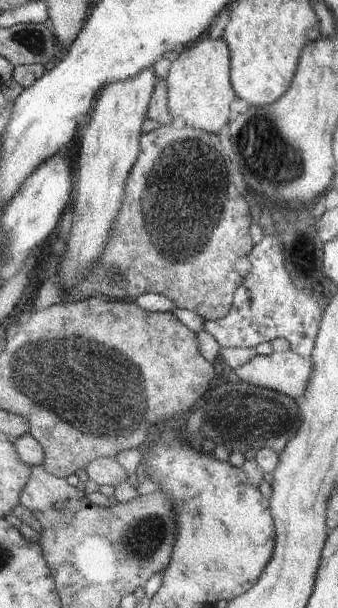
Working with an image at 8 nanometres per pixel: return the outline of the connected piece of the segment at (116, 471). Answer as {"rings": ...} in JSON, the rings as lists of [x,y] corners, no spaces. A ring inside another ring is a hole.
{"rings":[[[112,457],[93,460],[85,470],[89,478],[97,483],[102,490],[111,491],[125,482],[136,483],[134,481],[135,473],[129,477],[127,471]]]}

